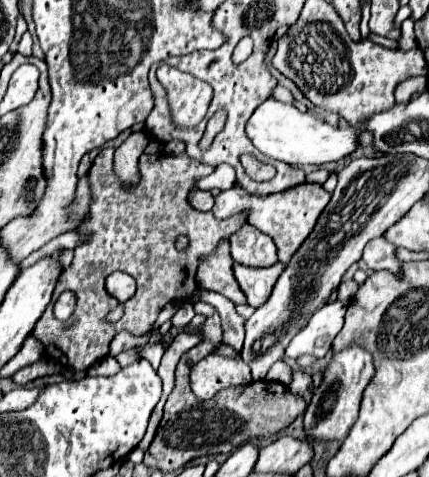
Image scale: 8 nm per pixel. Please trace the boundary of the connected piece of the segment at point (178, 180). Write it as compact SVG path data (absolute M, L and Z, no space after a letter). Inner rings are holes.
M102 148L88 171L92 185L90 219L80 229L90 229L92 237L86 245L74 249L74 261L62 271L62 281L58 281L54 291L54 303L64 291L78 295L74 319L66 323L58 321L52 313L54 303L50 303L50 309L46 309L36 329L30 333L46 347L46 357L66 363L76 371L86 371L96 361L104 359L116 333L128 331L136 337L150 333L162 307L170 301L186 299L196 287L194 273L198 269L198 257L202 253L212 253L220 239L228 239L238 225L246 223L242 213L226 221L218 221L210 211L202 213L190 205L184 191L190 191L192 181L196 177L210 175L214 167L192 159L188 153L140 155L140 181L134 189L124 189L122 181L116 177L112 155L114 149ZM180 235L186 235L190 241L186 251L176 251L174 243ZM114 271L132 275L138 281L138 289L136 295L124 303L124 317L118 323L106 323L106 313L118 307L118 301L106 291L106 277Z

